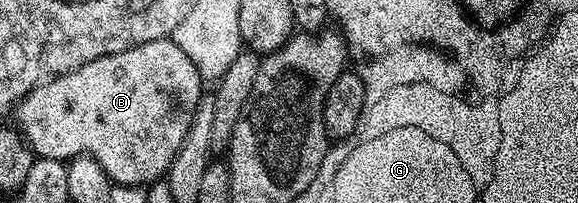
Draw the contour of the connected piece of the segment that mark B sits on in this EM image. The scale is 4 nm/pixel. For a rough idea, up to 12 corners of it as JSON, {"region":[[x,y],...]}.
{"region":[[170,37],[33,87],[39,159],[87,155],[111,184],[172,165],[204,97]]}

